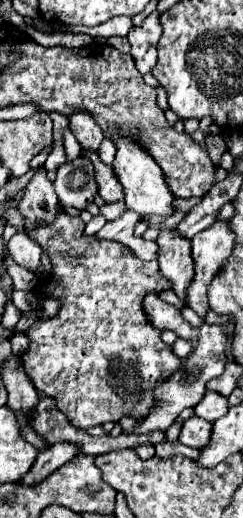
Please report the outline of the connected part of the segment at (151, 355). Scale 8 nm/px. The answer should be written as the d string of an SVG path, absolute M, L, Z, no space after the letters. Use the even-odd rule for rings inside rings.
M62 209L50 225L28 231L28 237L38 241L38 245L48 251L52 269L40 283L54 283L50 297L60 301L60 309L54 317L46 321L36 319L24 331L30 343L20 355L20 361L28 379L42 397L52 397L56 401L56 409L62 411L78 429L88 429L106 421L120 421L122 415L134 419L144 417L144 413L148 413L152 407L152 387L176 371L180 357L176 357L172 347L160 339L160 329L152 327L148 321L142 301L148 293L168 291L172 283L160 273L156 261L138 259L122 243L86 235L82 219L72 217Z

